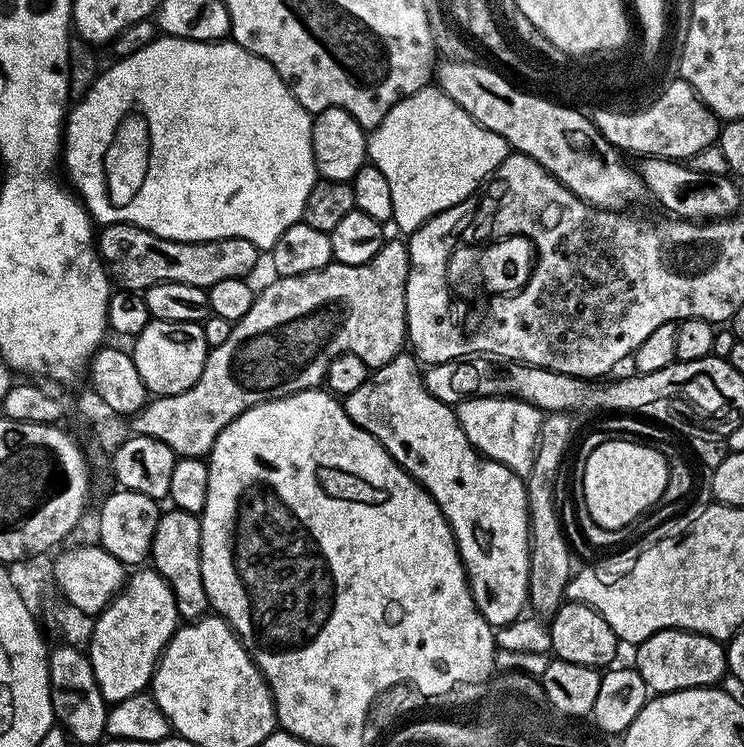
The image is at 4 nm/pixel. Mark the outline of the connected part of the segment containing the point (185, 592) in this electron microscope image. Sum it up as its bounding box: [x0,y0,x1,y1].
[150,507,210,622]

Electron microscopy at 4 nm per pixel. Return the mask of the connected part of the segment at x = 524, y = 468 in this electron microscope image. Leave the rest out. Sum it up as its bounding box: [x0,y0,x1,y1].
[457,397,543,478]

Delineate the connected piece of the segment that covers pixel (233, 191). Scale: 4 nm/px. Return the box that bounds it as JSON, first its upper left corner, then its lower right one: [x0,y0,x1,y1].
[62,36,318,250]

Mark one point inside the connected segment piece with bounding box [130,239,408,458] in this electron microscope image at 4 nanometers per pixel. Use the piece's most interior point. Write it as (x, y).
(283, 345)

